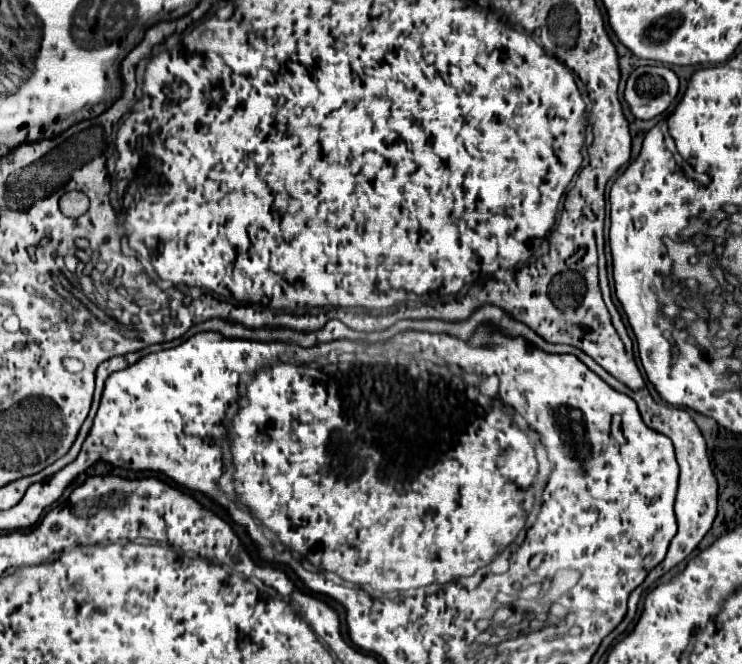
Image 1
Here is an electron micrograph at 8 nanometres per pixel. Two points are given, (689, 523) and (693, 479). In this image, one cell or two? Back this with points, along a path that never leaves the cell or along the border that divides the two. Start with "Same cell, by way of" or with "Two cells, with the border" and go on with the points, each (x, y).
Same cell, by way of (686, 522)

